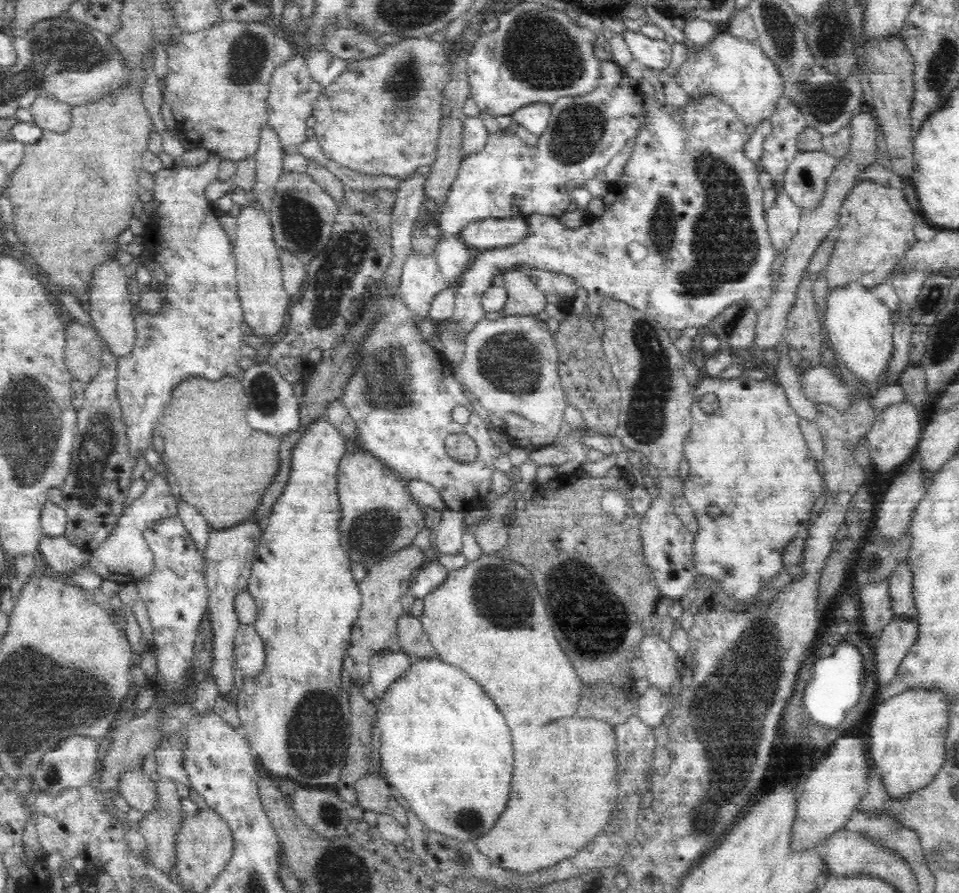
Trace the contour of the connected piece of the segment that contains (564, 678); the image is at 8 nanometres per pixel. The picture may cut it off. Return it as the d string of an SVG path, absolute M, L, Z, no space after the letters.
M480 550L478 556L470 558L460 568L448 569L446 578L422 598L424 612L419 619L438 656L463 668L476 682L480 682L506 716L508 726L520 724L538 710L542 710L542 714L546 712L544 720L576 712L582 680L578 678L568 654L558 644L554 630L546 628L546 604L527 564L502 556L499 551Z

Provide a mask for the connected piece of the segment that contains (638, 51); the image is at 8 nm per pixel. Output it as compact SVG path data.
M624 29L620 34L634 61L653 70L664 69L671 58L671 46L664 39L654 40L640 31Z

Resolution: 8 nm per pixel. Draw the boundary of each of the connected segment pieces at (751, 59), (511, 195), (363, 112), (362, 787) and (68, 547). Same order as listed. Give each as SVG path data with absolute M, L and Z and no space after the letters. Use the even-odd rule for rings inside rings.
M724 28L708 41L696 44L696 49L690 49L684 66L672 77L687 93L713 90L736 109L747 125L756 126L772 116L785 89L779 61L764 50L761 42L734 36Z
M598 59L596 71L598 78L594 88L576 94L562 94L552 100L550 116L546 126L538 134L536 143L528 144L518 135L500 128L487 135L487 143L480 152L465 154L460 160L456 176L450 182L434 215L434 221L443 233L443 241L435 243L433 252L449 286L455 287L460 272L470 263L467 247L452 235L462 224L472 219L524 218L532 215L544 216L548 220L563 220L563 216L570 212L570 204L574 201L571 193L573 186L581 185L586 179L592 178L598 169L603 169L612 160L613 156L620 154L628 140L636 135L640 113L639 82L628 76L624 65L616 61Z
M440 37L433 38L408 38L396 40L386 44L386 47L380 54L374 54L370 58L360 58L354 60L352 58L344 59L346 66L344 70L330 82L323 87L320 96L316 98L311 108L310 114L314 116L316 124L314 128L314 140L320 146L322 154L326 159L334 162L338 166L346 166L352 170L363 172L364 174L388 174L388 176L398 176L401 178L408 178L414 174L416 169L420 166L433 164L437 157L437 138L439 137L439 124L441 121L441 100L443 97L443 88L448 80L446 70L448 69L448 56L446 56L446 48L442 44Z
M363 775L354 782L356 800L364 811L385 813L391 785L384 778L373 775Z
M44 534L40 539L38 551L44 554L49 566L61 575L67 574L72 566L90 559L90 553L76 547L66 535Z

